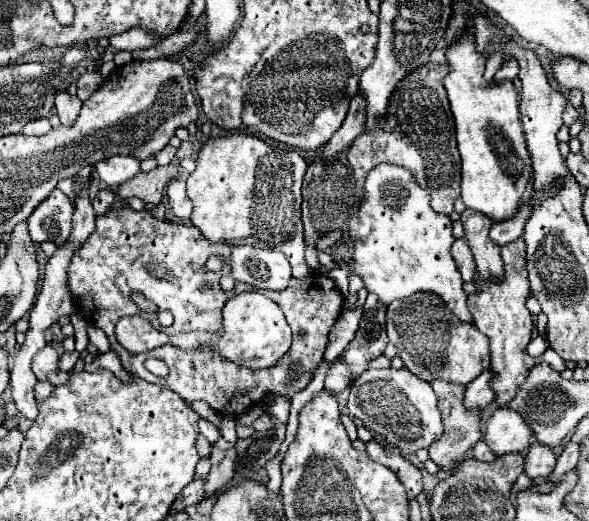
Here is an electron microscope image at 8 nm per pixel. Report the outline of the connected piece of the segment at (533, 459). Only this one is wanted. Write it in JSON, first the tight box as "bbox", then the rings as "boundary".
{"bbox":[524,443,556,479],"boundary":[[[536,443],[536,445],[530,447],[530,451],[526,455],[526,467],[524,467],[524,471],[526,471],[526,475],[530,479],[536,479],[536,477],[550,475],[550,471],[554,469],[554,465],[556,465],[554,451],[550,447],[546,447],[546,445]]]}

